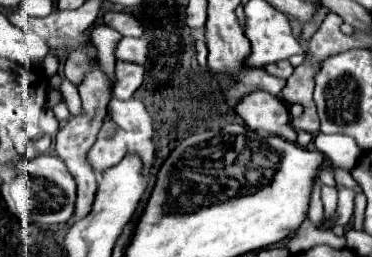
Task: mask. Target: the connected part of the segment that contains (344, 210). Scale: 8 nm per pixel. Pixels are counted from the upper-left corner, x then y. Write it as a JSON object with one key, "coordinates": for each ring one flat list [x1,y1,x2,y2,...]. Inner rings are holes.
{"coordinates":[[341,188,339,190,339,202,337,202,337,210,335,214,327,220,323,218,317,226,319,228,333,228,333,226,345,226,351,216,353,216,353,198,355,198,355,192,351,188]]}

